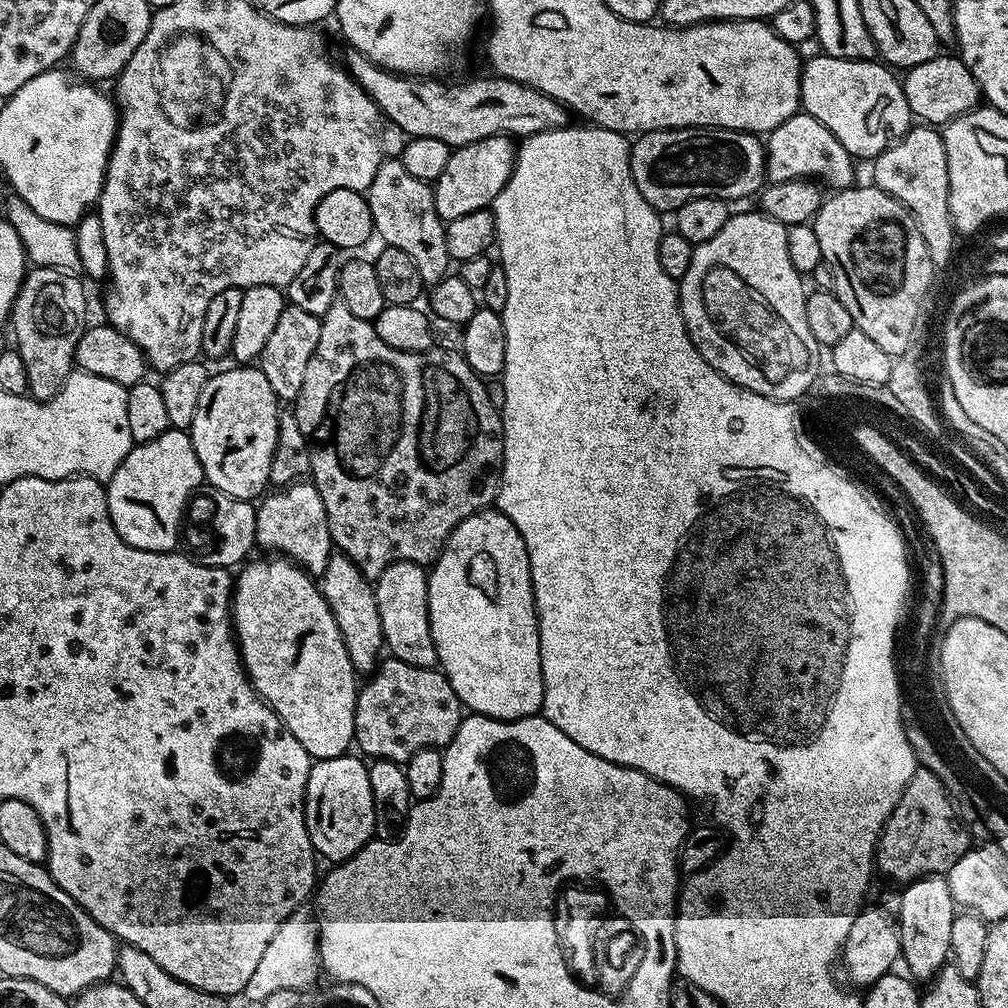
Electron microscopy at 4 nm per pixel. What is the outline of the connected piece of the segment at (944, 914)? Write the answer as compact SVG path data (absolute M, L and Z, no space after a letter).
M940 874L909 881L901 893L902 905L897 916L901 957L907 973L917 981L926 982L945 967L951 955L950 935L956 905L945 877Z

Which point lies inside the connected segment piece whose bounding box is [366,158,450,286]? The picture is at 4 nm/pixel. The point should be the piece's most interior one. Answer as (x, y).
(403, 208)

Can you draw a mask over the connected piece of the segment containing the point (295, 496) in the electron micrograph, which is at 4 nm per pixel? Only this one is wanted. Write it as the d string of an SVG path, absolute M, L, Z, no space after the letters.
M297 482L272 491L256 504L257 545L261 549L269 548L272 551L269 553L279 554L304 569L309 576L319 578L334 555L326 506L322 506L322 494L318 494L315 484L311 482Z

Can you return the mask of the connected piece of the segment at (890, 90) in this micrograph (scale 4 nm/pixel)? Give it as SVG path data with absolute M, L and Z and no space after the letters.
M815 54L803 61L800 70L800 106L803 111L818 118L844 149L854 158L860 156L865 162L881 156L887 148L900 140L913 127L914 117L906 102L904 85L901 77L889 65L876 60L847 60L823 54Z

